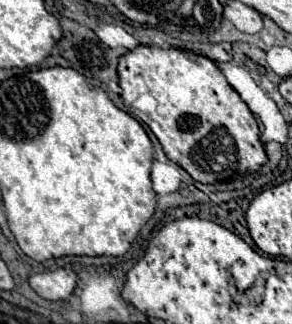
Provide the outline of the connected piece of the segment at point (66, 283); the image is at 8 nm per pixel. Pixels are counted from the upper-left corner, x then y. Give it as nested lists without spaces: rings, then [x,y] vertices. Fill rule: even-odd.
[[[65,269],[35,273],[29,277],[29,285],[33,287],[33,291],[49,301],[67,299],[75,289],[75,281],[77,277],[69,275]]]

